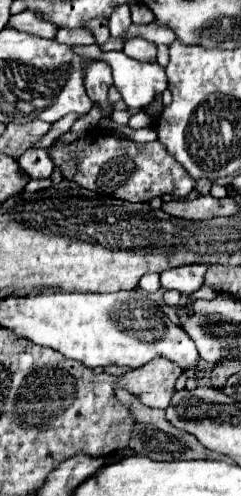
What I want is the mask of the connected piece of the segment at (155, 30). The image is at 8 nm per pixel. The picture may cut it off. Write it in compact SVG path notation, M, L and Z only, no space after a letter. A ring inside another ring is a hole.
M154 22L152 24L146 24L146 26L134 24L132 28L128 28L126 38L136 38L136 36L140 36L144 40L150 40L154 44L166 44L166 46L176 38L176 34L170 28L162 28L162 26L154 24Z

